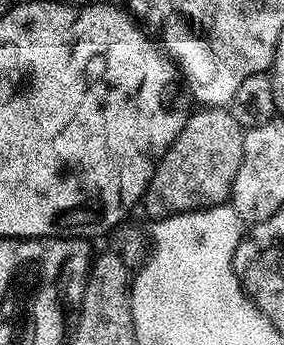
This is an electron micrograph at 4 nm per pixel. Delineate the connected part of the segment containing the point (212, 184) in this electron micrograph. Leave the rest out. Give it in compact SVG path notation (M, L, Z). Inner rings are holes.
M203 105L198 109L200 111L192 110L188 114L181 133L155 166L145 196L145 207L147 203L152 220L183 215L186 211L222 207L230 200L237 169L241 169L245 129L227 107Z

